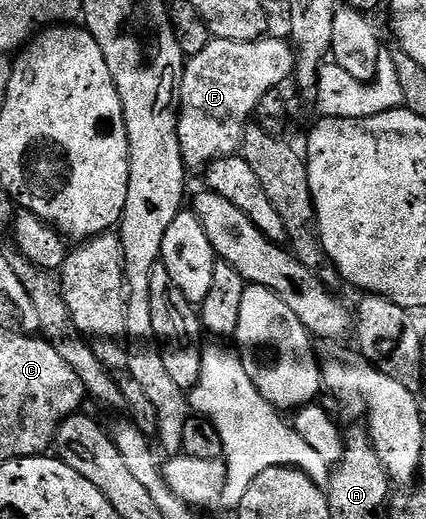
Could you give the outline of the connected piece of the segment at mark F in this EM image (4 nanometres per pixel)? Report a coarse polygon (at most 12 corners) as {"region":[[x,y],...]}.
{"region":[[211,37],[176,95],[187,171],[237,155],[264,92],[285,37]]}

